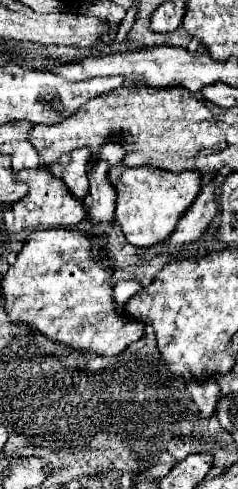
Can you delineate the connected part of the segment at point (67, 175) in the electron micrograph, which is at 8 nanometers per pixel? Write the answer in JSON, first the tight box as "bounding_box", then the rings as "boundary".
{"bounding_box":[51,148,91,198],"boundary":[[[81,148],[81,150],[75,150],[75,152],[59,158],[59,162],[51,164],[51,172],[55,176],[59,176],[77,198],[85,198],[87,188],[89,188],[87,174],[85,174],[89,156],[91,156],[91,152]]]}

